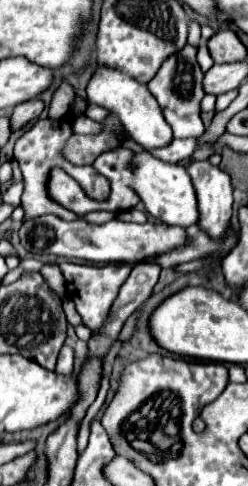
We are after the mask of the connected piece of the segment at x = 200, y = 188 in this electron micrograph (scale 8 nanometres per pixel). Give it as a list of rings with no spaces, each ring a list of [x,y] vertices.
[[[208,160],[192,162],[188,166],[188,174],[200,204],[200,226],[212,238],[220,238],[230,228],[232,218],[230,176],[218,166],[212,166]]]

